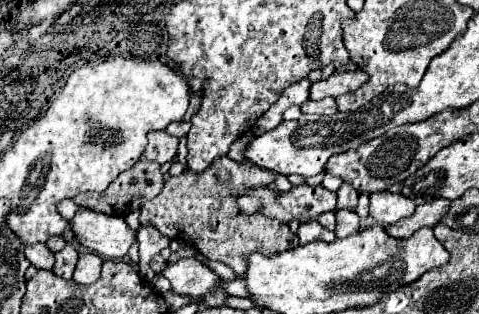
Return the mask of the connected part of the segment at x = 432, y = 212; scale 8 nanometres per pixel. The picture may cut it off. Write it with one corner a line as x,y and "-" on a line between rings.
439,198
439,200
431,200
427,204
419,204
411,216
399,220
397,224
387,226
385,230
393,238
407,238
413,232
421,230
423,226
429,226
429,228
437,226
443,220
443,216
449,212
449,208
451,208
451,200
447,200
447,198
445,200

